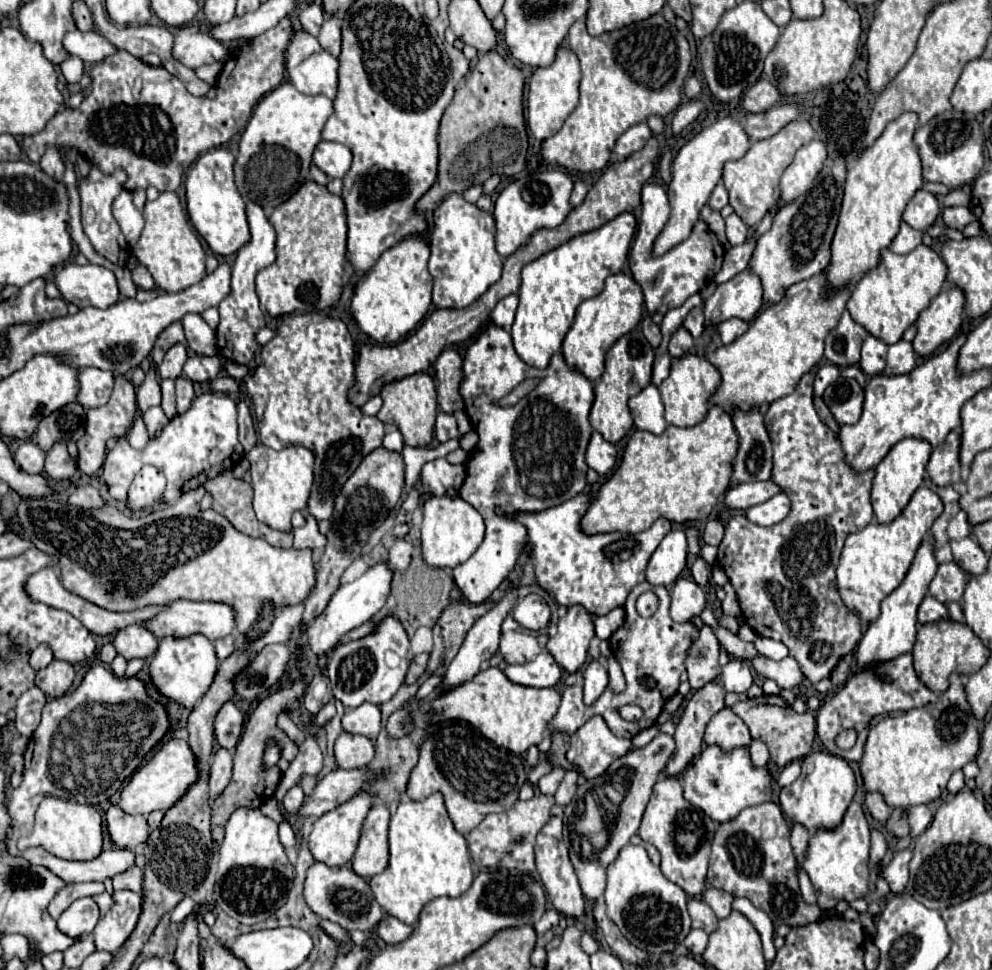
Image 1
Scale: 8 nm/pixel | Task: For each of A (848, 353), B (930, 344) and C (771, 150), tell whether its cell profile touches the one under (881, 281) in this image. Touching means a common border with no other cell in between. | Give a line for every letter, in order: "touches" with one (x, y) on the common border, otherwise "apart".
A: touches (857, 321)
B: touches (929, 302)
C: apart

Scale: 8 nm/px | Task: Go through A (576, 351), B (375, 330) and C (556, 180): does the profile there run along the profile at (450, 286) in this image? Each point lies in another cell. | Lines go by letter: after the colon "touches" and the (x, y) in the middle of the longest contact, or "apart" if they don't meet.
A: apart
B: touches (429, 272)
C: touches (494, 237)

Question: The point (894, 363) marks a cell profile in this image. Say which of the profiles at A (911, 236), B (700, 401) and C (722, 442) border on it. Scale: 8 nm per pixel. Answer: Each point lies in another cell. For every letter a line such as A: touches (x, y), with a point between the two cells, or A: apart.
A: apart
B: apart
C: apart

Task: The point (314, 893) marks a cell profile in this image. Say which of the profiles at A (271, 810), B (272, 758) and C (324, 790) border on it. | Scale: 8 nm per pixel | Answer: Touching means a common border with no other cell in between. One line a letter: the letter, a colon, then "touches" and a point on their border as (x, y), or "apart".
A: apart
B: apart
C: apart

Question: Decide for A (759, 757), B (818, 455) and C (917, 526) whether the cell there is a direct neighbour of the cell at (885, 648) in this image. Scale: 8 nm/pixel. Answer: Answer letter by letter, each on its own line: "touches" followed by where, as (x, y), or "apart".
A: apart
B: touches (860, 640)
C: touches (900, 582)

